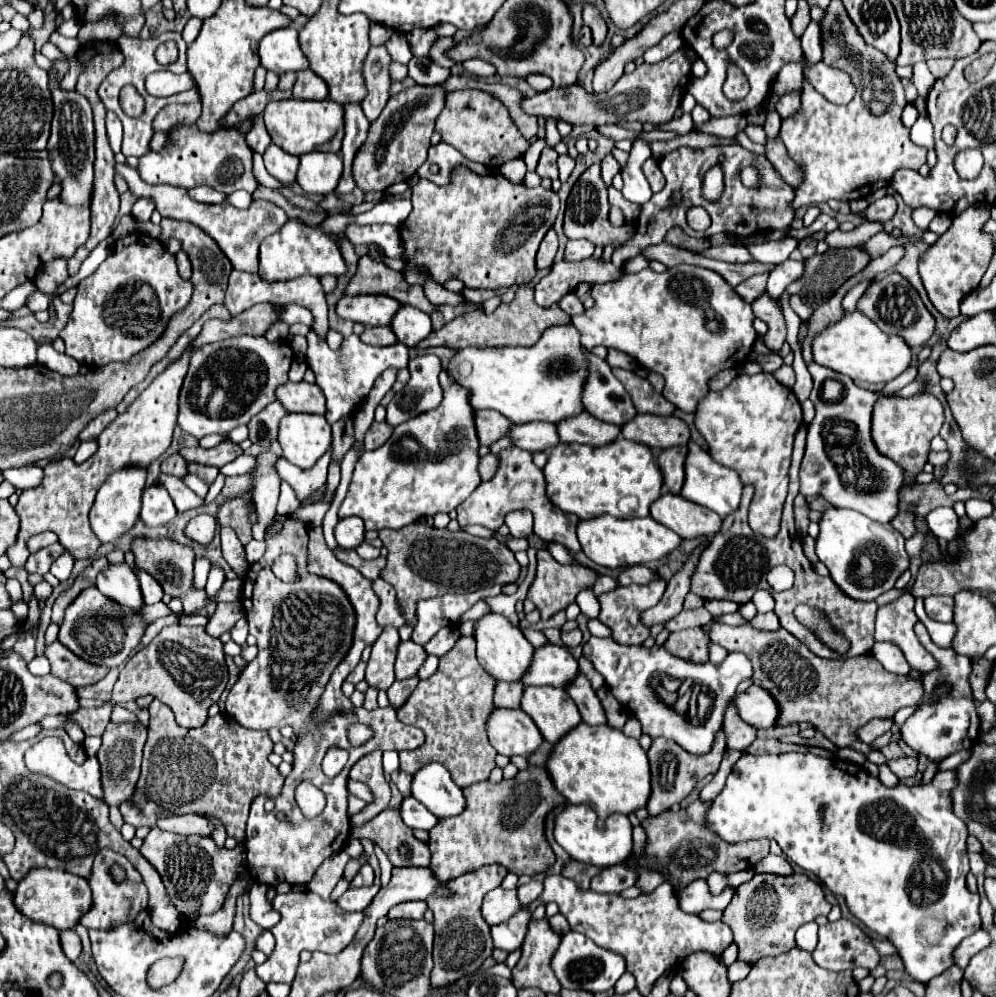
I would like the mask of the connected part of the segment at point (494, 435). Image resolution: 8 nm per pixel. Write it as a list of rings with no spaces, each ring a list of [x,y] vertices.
[[[476,411],[476,435],[478,435],[480,445],[484,445],[484,447],[488,447],[496,439],[504,437],[510,427],[512,427],[512,423],[496,411]]]

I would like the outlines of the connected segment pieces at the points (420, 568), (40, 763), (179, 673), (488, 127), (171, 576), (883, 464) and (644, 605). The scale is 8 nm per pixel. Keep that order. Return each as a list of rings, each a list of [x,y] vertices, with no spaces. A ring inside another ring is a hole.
[[[416,521],[398,531],[380,529],[378,537],[388,549],[386,567],[380,577],[396,589],[398,603],[410,625],[416,625],[416,603],[420,599],[432,599],[446,593],[470,593],[490,585],[516,583],[520,575],[520,565],[514,553],[500,541],[482,539],[468,535],[466,531],[448,531],[430,527],[424,521]]]
[[[44,737],[44,739],[40,739],[38,743],[34,743],[34,745],[26,751],[26,765],[28,765],[28,769],[34,771],[34,773],[44,773],[44,775],[48,775],[48,777],[70,789],[86,791],[93,797],[103,800],[104,793],[101,786],[101,771],[97,757],[88,756],[82,764],[82,767],[76,765],[76,763],[70,761],[64,743],[62,743],[58,737]]]
[[[180,623],[168,625],[154,637],[148,647],[140,649],[128,659],[114,685],[112,703],[80,708],[70,717],[80,725],[86,736],[101,736],[110,722],[116,703],[126,703],[138,695],[154,695],[174,711],[178,725],[200,727],[206,721],[208,707],[220,699],[226,683],[228,669],[220,639],[212,639],[204,627],[186,627]]]
[[[476,89],[448,93],[446,107],[436,121],[436,131],[440,131],[444,143],[458,149],[470,161],[486,165],[488,169],[498,169],[506,161],[522,157],[530,147],[530,143],[522,137],[522,133],[510,119],[508,109],[502,105],[502,101],[492,97],[490,93]]]
[[[136,537],[132,539],[132,553],[134,553],[134,563],[136,567],[146,573],[150,573],[162,587],[166,587],[166,593],[180,597],[182,599],[182,609],[184,613],[198,613],[202,607],[208,603],[222,603],[222,601],[240,601],[238,589],[242,589],[242,581],[232,579],[224,581],[222,589],[216,593],[216,597],[208,597],[204,589],[194,589],[194,549],[188,545],[182,545],[170,537],[164,539],[144,539]]]
[[[806,363],[806,367],[814,379],[810,401],[816,407],[816,417],[808,427],[806,453],[800,467],[800,493],[806,497],[822,495],[834,507],[854,509],[878,523],[890,523],[892,517],[898,515],[898,493],[904,487],[904,469],[900,469],[900,465],[896,465],[892,459],[878,453],[876,445],[872,445],[872,409],[874,403],[884,395],[878,391],[866,391],[854,385],[850,377],[844,377],[818,363]],[[826,379],[836,379],[844,385],[844,397],[840,401],[822,401],[822,383]],[[840,425],[850,429],[852,447],[842,445]]]
[[[658,577],[656,581],[650,581],[648,585],[628,585],[628,587],[616,587],[612,593],[604,593],[604,597],[598,597],[602,611],[600,611],[600,621],[610,627],[612,631],[612,639],[616,643],[622,645],[642,645],[643,642],[649,637],[650,629],[645,626],[640,615],[650,607],[654,607],[662,595],[666,591],[666,581],[662,577]]]

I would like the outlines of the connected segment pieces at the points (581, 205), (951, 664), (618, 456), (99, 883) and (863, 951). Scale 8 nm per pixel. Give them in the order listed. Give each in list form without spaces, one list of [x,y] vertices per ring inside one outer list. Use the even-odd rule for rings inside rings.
[[[592,165],[590,169],[586,169],[580,179],[576,181],[576,185],[570,191],[568,197],[568,205],[566,205],[566,217],[564,217],[564,233],[568,239],[588,239],[594,245],[602,245],[606,247],[608,243],[614,245],[624,245],[630,237],[632,237],[632,227],[630,225],[622,225],[622,227],[614,227],[608,221],[608,193],[606,193],[606,185],[600,177],[600,165]]]
[[[916,623],[914,627],[920,643],[926,647],[928,653],[934,655],[934,659],[940,663],[940,669],[936,671],[930,671],[930,673],[924,673],[922,677],[922,685],[926,689],[926,695],[930,695],[930,691],[934,691],[934,687],[938,683],[950,683],[952,685],[952,693],[948,697],[944,697],[940,703],[934,703],[934,705],[926,705],[922,703],[920,709],[902,725],[902,741],[906,745],[910,745],[916,753],[928,757],[930,761],[940,761],[960,749],[970,749],[976,741],[978,741],[978,729],[980,729],[980,717],[976,713],[976,707],[970,699],[972,695],[972,689],[970,689],[970,683],[968,683],[968,675],[970,675],[970,659],[964,657],[964,655],[956,655],[954,649],[944,649],[944,647],[938,647],[924,623]]]
[[[624,437],[602,447],[558,443],[548,451],[548,461],[542,471],[548,499],[558,509],[576,513],[580,519],[594,519],[604,513],[622,519],[624,515],[618,511],[618,501],[626,495],[638,497],[638,517],[646,517],[650,505],[662,495],[662,475],[650,447],[632,443]]]
[[[100,849],[96,853],[92,873],[88,877],[88,885],[92,889],[92,909],[88,909],[88,913],[84,913],[84,917],[80,917],[80,923],[88,929],[116,927],[116,925],[120,925],[128,919],[134,919],[138,911],[148,907],[148,891],[146,891],[146,885],[142,883],[140,873],[136,871],[136,867],[124,855],[120,855],[112,849]],[[112,863],[120,863],[126,869],[126,881],[120,883],[120,885],[116,885],[110,877],[110,865]]]
[[[848,919],[822,925],[818,947],[812,955],[814,961],[828,971],[846,971],[854,967],[874,969],[880,961],[878,951],[872,949],[870,937]]]

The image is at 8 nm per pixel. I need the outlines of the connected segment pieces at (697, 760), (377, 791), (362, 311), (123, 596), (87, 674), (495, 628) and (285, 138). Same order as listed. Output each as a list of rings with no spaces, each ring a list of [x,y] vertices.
[[[722,731],[718,735],[712,751],[708,755],[702,755],[702,757],[686,753],[682,747],[678,747],[672,741],[654,739],[652,747],[648,751],[650,773],[652,773],[652,793],[650,793],[650,799],[648,799],[648,805],[646,805],[648,813],[650,815],[658,815],[658,813],[670,809],[674,803],[680,803],[684,797],[688,797],[688,793],[696,787],[696,783],[700,779],[704,779],[704,775],[718,771],[718,765],[722,761],[724,749],[726,749],[726,741],[724,741],[724,733]]]
[[[372,751],[364,755],[352,769],[350,769],[352,781],[366,783],[374,793],[374,803],[366,805],[360,813],[352,815],[352,825],[362,825],[374,815],[382,813],[390,803],[390,785],[384,779],[382,773],[382,751]]]
[[[344,295],[336,303],[336,313],[342,319],[364,323],[366,327],[390,325],[398,309],[400,309],[400,303],[396,299],[382,297],[382,295],[354,295],[354,297]]]
[[[110,563],[108,569],[102,569],[98,573],[96,587],[108,599],[114,599],[116,603],[120,603],[124,607],[140,609],[144,603],[136,573],[132,571],[132,567],[128,563],[118,563],[118,565]]]
[[[60,641],[46,645],[46,657],[52,665],[52,675],[70,683],[72,687],[92,685],[92,683],[104,679],[108,673],[108,667],[90,665],[88,661],[84,661],[84,659],[76,657],[72,651],[68,651],[68,647],[64,647]]]
[[[486,613],[474,623],[474,639],[476,639],[476,657],[478,663],[498,681],[522,681],[522,675],[532,663],[534,647],[526,641],[522,631],[514,627],[506,617],[498,613]]]
[[[284,99],[272,101],[264,109],[264,123],[272,141],[286,153],[304,155],[314,149],[338,153],[344,137],[344,107],[332,99],[304,101],[304,99]]]

